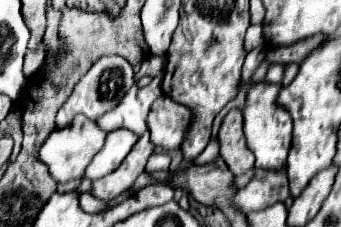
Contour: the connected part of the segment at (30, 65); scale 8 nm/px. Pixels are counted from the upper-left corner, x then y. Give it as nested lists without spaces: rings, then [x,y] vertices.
[[[39,45],[35,51],[29,51],[24,58],[23,64],[23,73],[29,78],[33,76],[40,68],[41,63],[43,63],[43,59],[45,59],[45,47],[43,45]]]

